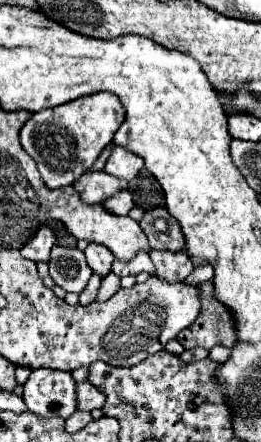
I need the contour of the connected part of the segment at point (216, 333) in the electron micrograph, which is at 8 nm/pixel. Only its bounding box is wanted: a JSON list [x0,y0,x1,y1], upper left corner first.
[176,281,234,349]

